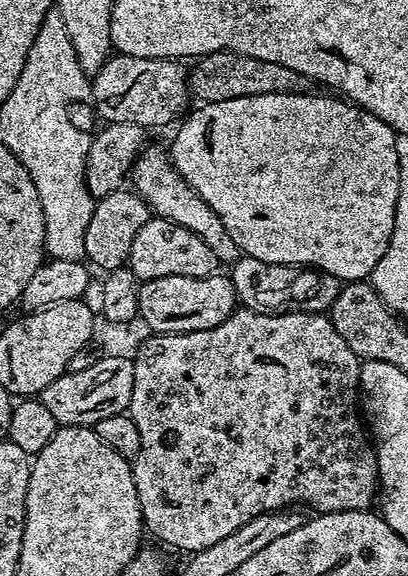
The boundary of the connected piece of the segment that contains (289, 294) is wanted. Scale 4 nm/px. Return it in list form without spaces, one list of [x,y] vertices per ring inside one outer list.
[[[243,255],[230,266],[230,276],[237,302],[255,313],[276,310],[282,313],[327,314],[342,288],[337,277],[321,273],[318,269],[262,263]]]

